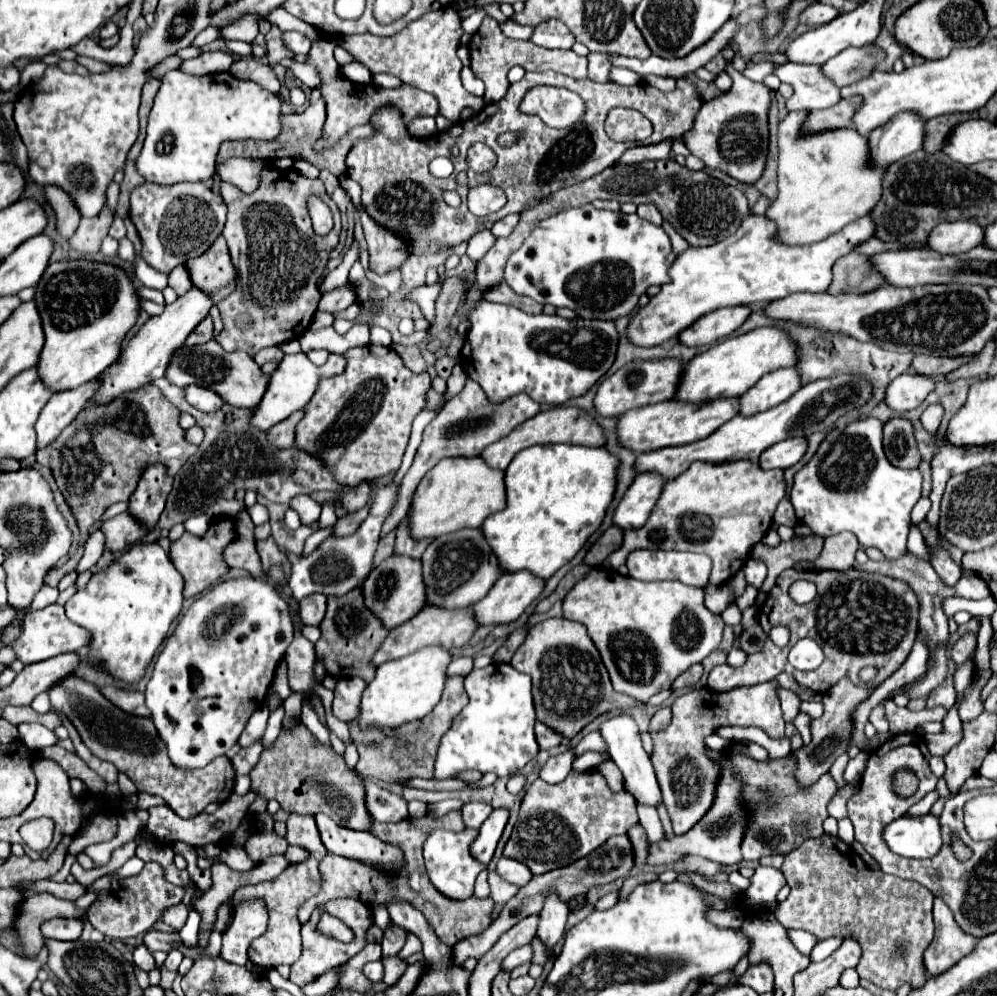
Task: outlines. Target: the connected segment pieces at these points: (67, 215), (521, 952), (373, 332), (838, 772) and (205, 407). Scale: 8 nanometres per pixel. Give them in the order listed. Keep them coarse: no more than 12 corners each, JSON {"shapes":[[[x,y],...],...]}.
{"shapes":[[[46,187],[56,229],[70,239],[80,223],[74,201],[58,187]],[[530,945],[514,949],[504,957],[502,969],[510,973],[514,967],[528,963]],[[382,327],[370,329],[370,343],[392,345],[390,333]],[[848,753],[838,757],[838,761],[832,765],[830,773],[838,783],[838,789],[844,787],[844,767],[848,763]],[[198,385],[184,387],[186,401],[204,413],[224,405],[222,397]]]}

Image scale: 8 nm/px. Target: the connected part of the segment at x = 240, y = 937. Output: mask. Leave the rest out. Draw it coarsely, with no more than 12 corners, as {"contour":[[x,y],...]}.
{"contour":[[264,901],[234,909],[222,959],[246,965],[248,945],[266,931]]}

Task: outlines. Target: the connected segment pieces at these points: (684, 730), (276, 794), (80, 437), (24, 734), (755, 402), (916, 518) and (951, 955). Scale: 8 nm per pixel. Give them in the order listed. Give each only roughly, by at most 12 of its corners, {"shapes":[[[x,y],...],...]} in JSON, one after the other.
{"shapes":[[[778,681],[694,689],[650,731],[676,835],[710,809],[720,767],[702,737],[752,725],[784,737]],[[302,725],[250,779],[288,813],[366,831],[360,777]],[[142,387],[82,411],[36,453],[80,529],[88,529],[148,465],[172,477],[198,447],[178,407]],[[20,723],[18,733],[30,749],[54,745],[56,735],[40,723]],[[794,367],[764,375],[738,397],[738,415],[780,405],[800,389]],[[922,499],[912,509],[912,523],[920,525],[930,509],[930,499]],[[934,899],[934,941],[924,951],[932,977],[972,953],[980,937],[956,925],[950,907]]]}

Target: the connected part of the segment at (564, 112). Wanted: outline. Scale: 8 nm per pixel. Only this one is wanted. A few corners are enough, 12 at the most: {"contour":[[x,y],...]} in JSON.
{"contour":[[534,87],[520,109],[548,127],[572,127],[584,99],[564,87]]}

